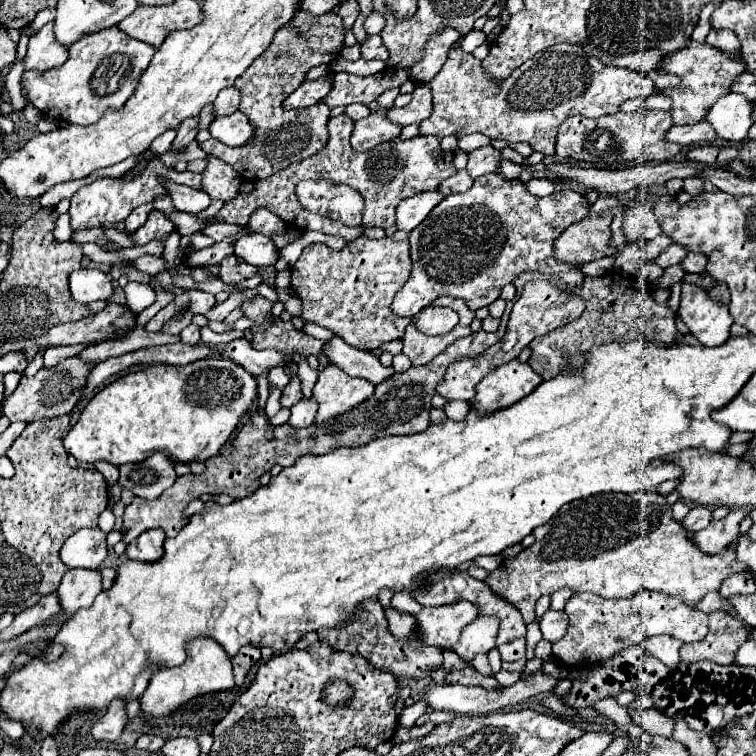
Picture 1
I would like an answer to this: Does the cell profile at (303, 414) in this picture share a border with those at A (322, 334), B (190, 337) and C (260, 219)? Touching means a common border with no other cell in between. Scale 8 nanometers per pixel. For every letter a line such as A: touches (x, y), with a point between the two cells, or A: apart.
A: apart
B: apart
C: apart

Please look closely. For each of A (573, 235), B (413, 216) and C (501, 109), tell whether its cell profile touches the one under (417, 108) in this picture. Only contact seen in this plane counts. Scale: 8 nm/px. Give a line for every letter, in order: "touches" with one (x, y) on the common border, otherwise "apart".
A: apart
B: apart
C: touches (432, 103)

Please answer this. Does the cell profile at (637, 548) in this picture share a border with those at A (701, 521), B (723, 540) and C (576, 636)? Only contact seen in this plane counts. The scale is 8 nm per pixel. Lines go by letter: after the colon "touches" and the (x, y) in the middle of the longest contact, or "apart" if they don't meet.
A: touches (685, 527)
B: touches (705, 551)
C: touches (635, 593)

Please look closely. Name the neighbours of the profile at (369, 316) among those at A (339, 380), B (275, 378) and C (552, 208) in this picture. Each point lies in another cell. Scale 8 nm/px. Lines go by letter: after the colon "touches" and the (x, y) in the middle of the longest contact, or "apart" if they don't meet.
A: apart
B: apart
C: touches (404, 284)

